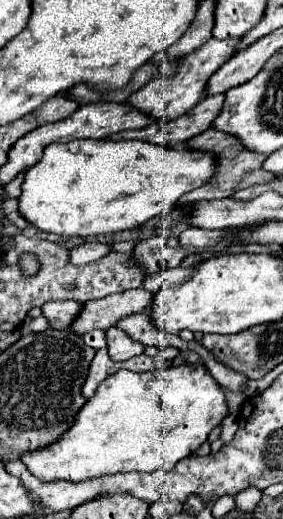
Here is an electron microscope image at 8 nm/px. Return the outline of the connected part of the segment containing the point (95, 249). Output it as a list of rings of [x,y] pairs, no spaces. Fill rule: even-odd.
[[[91,241],[91,243],[85,243],[85,245],[79,245],[75,249],[71,249],[71,261],[73,263],[91,263],[95,259],[99,259],[101,255],[105,257],[107,253],[111,253],[111,245],[103,245],[103,243],[97,243],[97,241]]]

